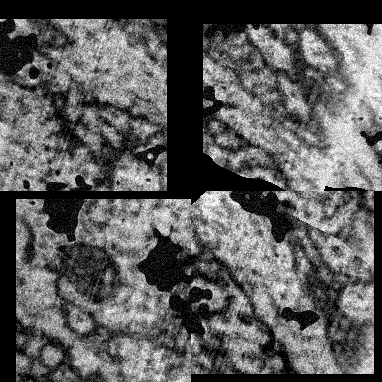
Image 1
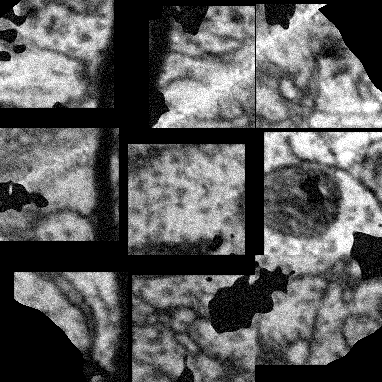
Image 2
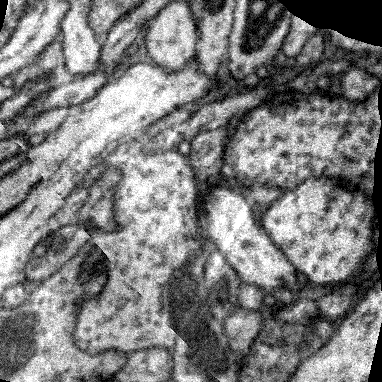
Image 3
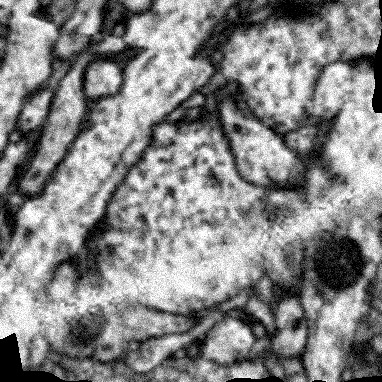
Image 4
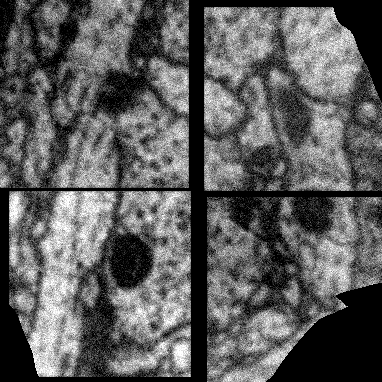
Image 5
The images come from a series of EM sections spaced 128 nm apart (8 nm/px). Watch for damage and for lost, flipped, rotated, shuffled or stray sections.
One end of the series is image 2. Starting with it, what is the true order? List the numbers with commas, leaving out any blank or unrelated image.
2, 1, 5, 4, 3

